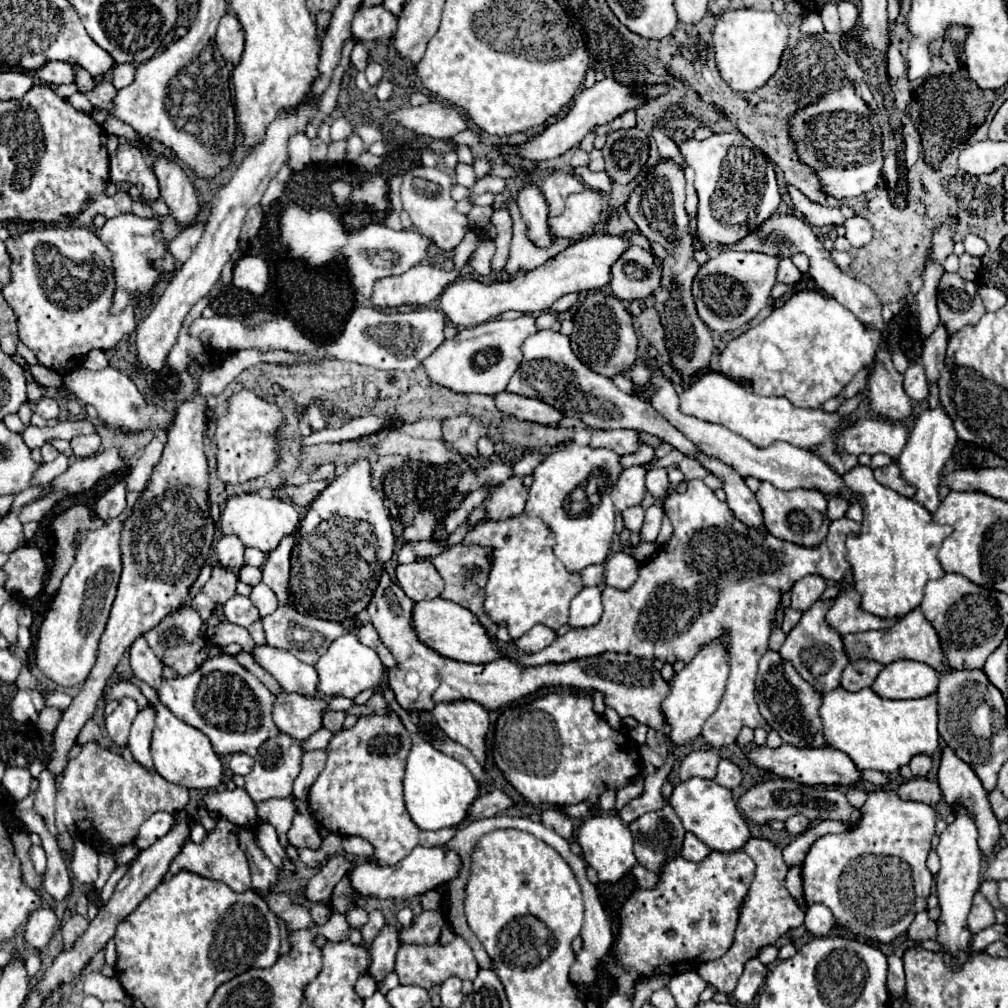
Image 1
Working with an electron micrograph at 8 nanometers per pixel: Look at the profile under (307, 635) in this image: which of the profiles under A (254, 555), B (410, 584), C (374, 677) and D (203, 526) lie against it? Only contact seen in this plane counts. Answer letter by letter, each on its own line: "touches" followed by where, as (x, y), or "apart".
A: apart
B: apart
C: touches (331, 643)
D: apart

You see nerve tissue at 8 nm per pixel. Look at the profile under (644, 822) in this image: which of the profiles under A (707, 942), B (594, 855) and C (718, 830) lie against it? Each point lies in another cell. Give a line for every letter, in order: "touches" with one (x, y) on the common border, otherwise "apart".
A: touches (668, 861)
B: touches (633, 844)
C: touches (677, 816)

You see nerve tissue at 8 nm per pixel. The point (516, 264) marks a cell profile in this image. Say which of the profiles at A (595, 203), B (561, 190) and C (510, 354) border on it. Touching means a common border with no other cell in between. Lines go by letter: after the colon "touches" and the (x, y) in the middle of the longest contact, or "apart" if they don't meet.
A: touches (565, 236)
B: apart
C: apart

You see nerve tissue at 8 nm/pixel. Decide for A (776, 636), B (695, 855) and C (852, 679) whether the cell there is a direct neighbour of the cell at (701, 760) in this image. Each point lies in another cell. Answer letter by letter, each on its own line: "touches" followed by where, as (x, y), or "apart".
A: apart
B: apart
C: apart

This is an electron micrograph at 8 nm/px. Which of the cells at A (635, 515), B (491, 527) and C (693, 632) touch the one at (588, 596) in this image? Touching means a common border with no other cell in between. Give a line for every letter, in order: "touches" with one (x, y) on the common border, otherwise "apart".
A: apart
B: touches (570, 603)
C: touches (600, 617)

